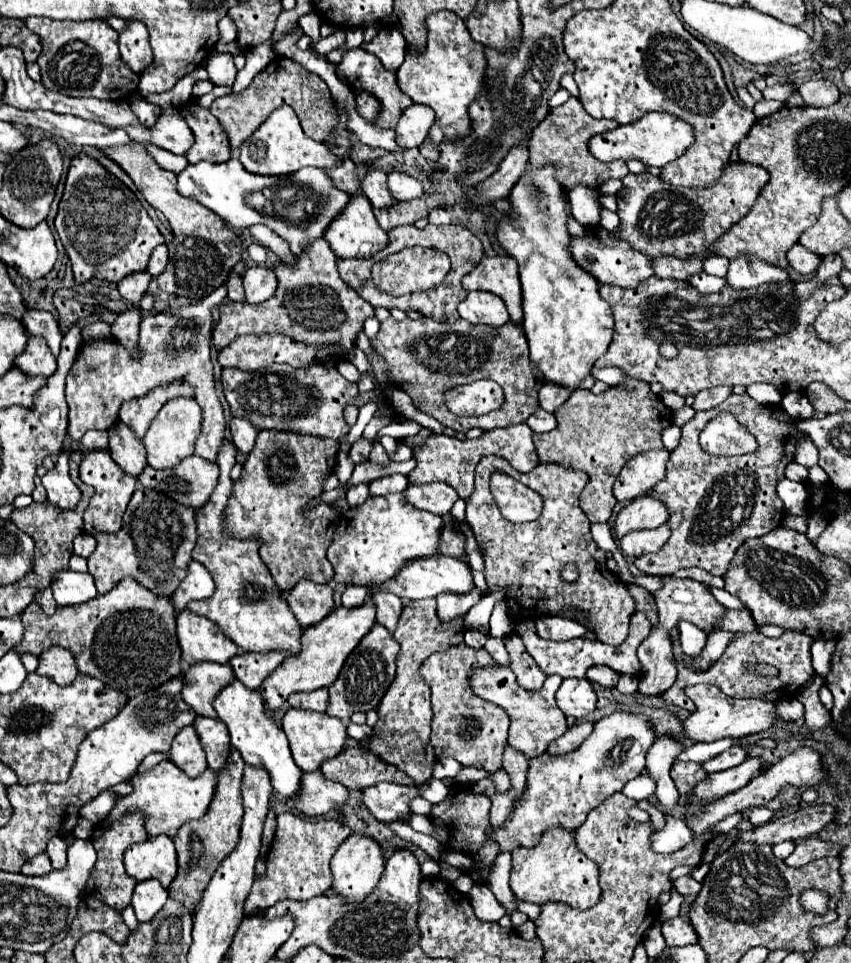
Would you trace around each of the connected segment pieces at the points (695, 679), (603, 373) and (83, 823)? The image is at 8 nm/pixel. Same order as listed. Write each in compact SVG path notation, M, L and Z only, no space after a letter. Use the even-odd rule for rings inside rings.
M727 609L725 617L721 619L721 625L715 627L714 631L737 631L741 635L733 643L729 643L729 647L723 653L723 657L711 669L699 671L697 675L681 675L681 677L677 677L675 685L667 693L661 695L663 701L693 713L693 701L685 695L683 687L695 685L695 683L717 685L727 697L755 697L755 699L765 699L765 701L773 701L773 703L775 701L783 701L783 699L795 699L797 693L801 691L803 683L807 679L811 679L811 675L815 673L815 669L811 665L811 651L809 651L811 643L813 643L813 637L809 637L805 633L789 631L789 633L783 633L777 639L769 639L769 637L763 637L761 633L757 633L755 627L757 625L753 623L753 617L751 617L749 609L743 609L743 611ZM747 663L769 663L769 665L775 665L779 669L779 677L757 675L757 673L747 669Z
M593 367L591 377L595 377L597 381L603 381L607 385L615 385L619 379L625 377L625 373L621 369L597 369L597 367Z
M81 817L79 823L77 823L75 829L73 829L73 835L75 835L75 837L81 837L81 839L89 839L91 833L93 833L93 823Z

